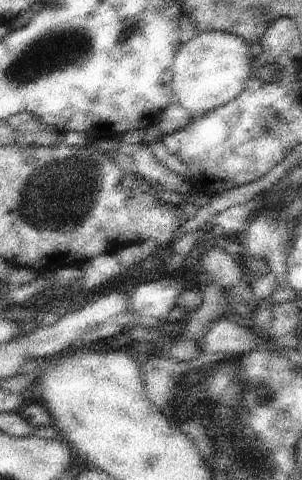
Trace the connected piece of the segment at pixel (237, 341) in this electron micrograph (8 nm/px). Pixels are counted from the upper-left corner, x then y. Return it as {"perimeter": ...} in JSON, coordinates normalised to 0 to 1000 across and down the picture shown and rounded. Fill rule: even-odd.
{"perimeter":[[[742,660],[722,665],[679,700],[669,735],[689,740],[719,733],[825,735],[868,708],[861,698],[848,698],[828,683],[785,677],[772,667]]]}

